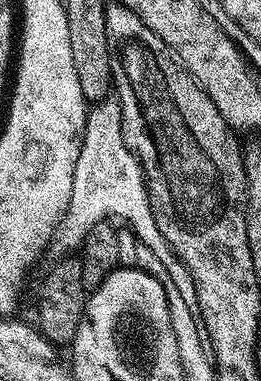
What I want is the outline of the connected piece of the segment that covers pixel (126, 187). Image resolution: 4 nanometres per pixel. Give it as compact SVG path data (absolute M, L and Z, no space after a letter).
M106 95L85 114L85 130L81 136L79 155L73 163L71 201L67 203L67 211L60 227L53 233L52 252L69 255L80 250L91 227L95 227L95 223L100 221L114 219L113 217L126 221L137 236L136 244L151 251L162 261L169 278L175 282L175 287L183 298L183 304L195 319L198 340L201 341L205 358L213 359L211 335L207 335L207 327L199 311L199 295L195 295L195 279L191 279L191 271L187 271L187 267L173 254L173 248L169 246L167 239L163 239L163 231L159 231L155 223L155 215L149 202L149 188L145 185L145 173L141 170L137 156L130 151L123 139L121 104L116 96Z

